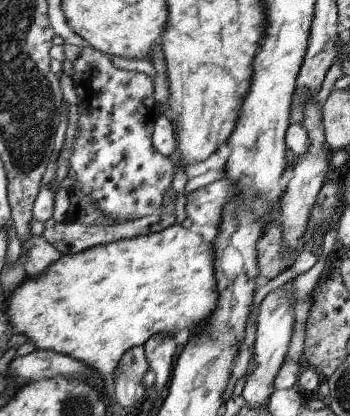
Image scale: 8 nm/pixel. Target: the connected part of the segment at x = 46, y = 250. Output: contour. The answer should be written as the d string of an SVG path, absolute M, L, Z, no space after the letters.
M29 236L23 245L26 260L24 261L24 269L26 275L36 276L51 265L57 258L62 256L43 236Z

